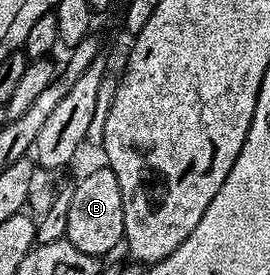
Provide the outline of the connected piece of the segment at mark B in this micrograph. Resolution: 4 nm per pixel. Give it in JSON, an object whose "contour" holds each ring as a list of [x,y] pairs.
{"contour":[[[100,165],[91,171],[70,192],[69,225],[66,240],[72,243],[81,253],[89,253],[96,257],[104,257],[115,246],[124,242],[123,238],[123,202],[121,201],[121,185],[117,185],[117,177],[110,167]]]}

